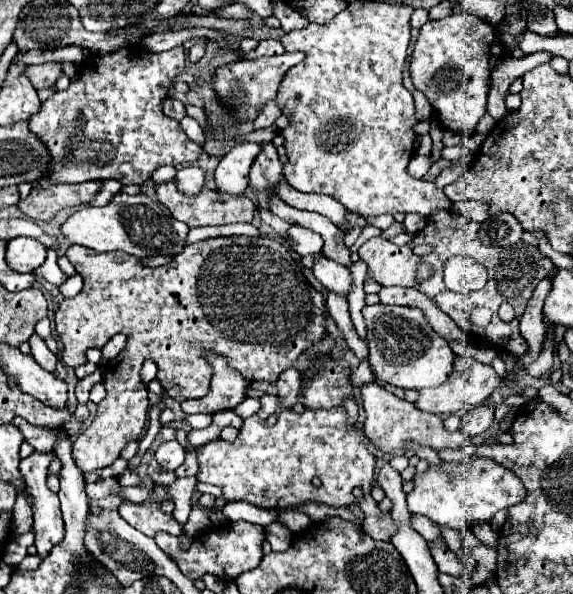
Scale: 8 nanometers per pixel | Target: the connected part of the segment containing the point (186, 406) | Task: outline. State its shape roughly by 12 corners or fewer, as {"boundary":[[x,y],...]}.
{"boundary":[[210,358],[210,392],[182,402],[186,414],[232,410],[246,398],[248,380],[224,358]]}

